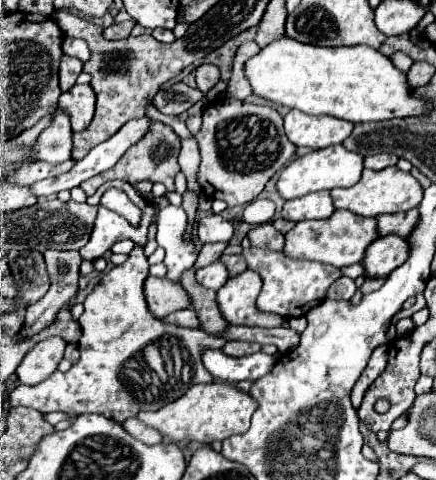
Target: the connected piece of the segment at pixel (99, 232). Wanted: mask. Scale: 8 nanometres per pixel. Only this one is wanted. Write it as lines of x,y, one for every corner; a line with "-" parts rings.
99,205
97,219
95,219
93,233
91,233
91,243
87,243
79,253
83,259
95,261
121,239
131,239
135,245
145,247
149,237
139,237
135,229
137,227
133,227
125,217
121,217
119,213
109,211
107,207

